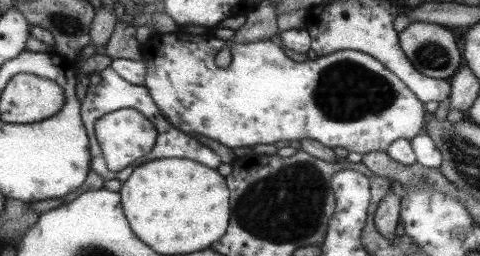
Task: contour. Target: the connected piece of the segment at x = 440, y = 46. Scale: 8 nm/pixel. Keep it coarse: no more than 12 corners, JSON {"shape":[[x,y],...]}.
{"shape":[[411,22],[400,40],[424,76],[449,79],[462,54],[450,30]]}

